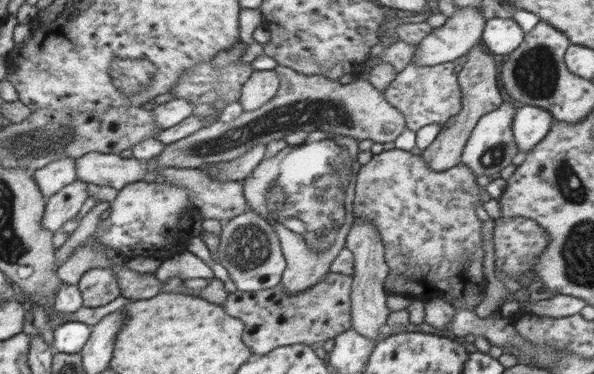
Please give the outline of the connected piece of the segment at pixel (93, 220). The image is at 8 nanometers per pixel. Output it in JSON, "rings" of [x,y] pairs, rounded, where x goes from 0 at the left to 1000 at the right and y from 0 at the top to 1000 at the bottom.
{"rings":[[[167,537],[135,586],[128,615],[114,634],[108,655],[94,666],[94,714],[99,717],[106,701],[111,701],[126,666],[160,620],[168,588],[182,564],[184,543]]]}

